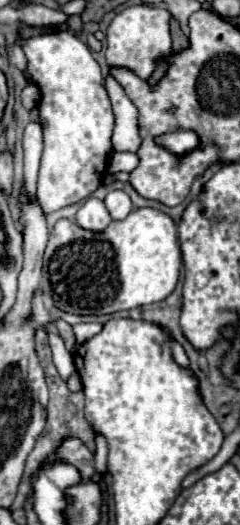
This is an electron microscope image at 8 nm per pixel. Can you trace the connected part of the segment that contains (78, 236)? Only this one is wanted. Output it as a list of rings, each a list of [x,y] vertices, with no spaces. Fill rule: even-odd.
[[[138,208],[128,214],[126,220],[110,222],[102,232],[82,230],[78,224],[62,218],[50,232],[50,240],[44,252],[42,290],[54,300],[54,306],[70,314],[114,314],[118,310],[130,310],[154,302],[162,302],[178,284],[182,266],[178,230],[170,216],[154,208]]]

